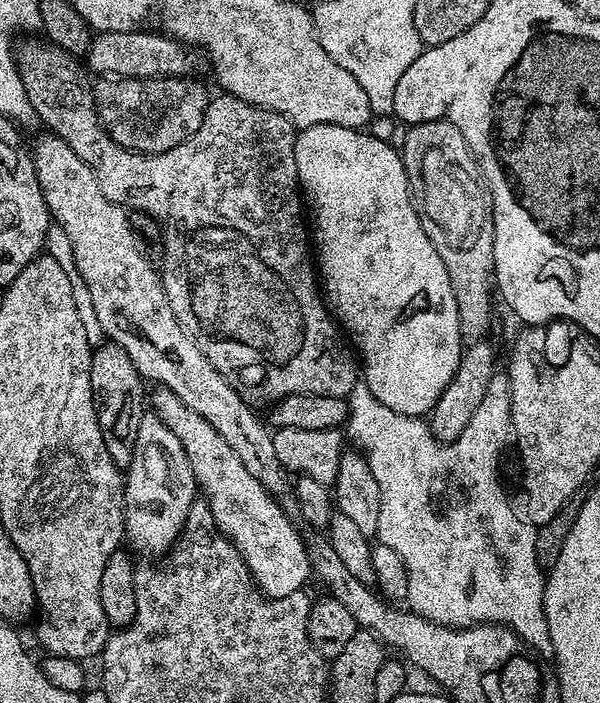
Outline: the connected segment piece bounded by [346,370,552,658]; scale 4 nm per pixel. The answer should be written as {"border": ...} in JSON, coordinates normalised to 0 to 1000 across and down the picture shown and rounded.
{"border":[[[833,526],[822,533],[777,612],[770,612],[760,626],[745,629],[727,623],[712,596],[663,589],[663,583],[637,578],[605,543],[592,546],[577,568],[578,619],[583,626],[587,619],[593,630],[588,633],[607,644],[617,669],[623,669],[633,698],[627,762],[632,772],[650,777],[650,782],[670,794],[673,817],[680,821],[678,863],[713,882],[735,882],[753,890],[785,886],[842,889],[872,915],[875,910],[888,922],[888,929],[918,935],[917,890],[910,890],[907,872],[910,814],[905,807],[900,809],[903,797],[897,789],[893,751],[862,724],[862,730],[853,724],[833,690],[833,647],[853,615],[853,568],[845,528]]]}

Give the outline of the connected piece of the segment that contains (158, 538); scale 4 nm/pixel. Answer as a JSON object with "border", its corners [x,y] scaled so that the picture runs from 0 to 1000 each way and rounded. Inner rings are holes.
{"border":[[[258,589],[235,592],[223,651],[207,677],[207,768],[215,774],[212,778],[222,787],[235,785],[240,794],[267,794],[285,785],[307,752],[317,720],[328,710],[327,676],[320,673],[310,640],[303,629],[297,629],[290,612],[277,607],[270,595]]]}

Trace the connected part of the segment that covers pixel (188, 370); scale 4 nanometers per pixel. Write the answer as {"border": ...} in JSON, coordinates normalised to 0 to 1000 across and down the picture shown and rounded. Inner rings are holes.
{"border":[[[73,191],[60,206],[52,206],[50,215],[80,306],[105,327],[110,339],[117,339],[117,350],[123,354],[127,393],[138,398],[147,414],[158,465],[167,472],[173,471],[185,488],[217,504],[217,515],[223,515],[235,538],[247,543],[255,541],[255,548],[282,552],[290,560],[297,560],[297,566],[303,566],[303,572],[310,572],[310,578],[317,578],[317,583],[323,583],[323,589],[337,589],[337,595],[343,595],[343,600],[350,600],[350,606],[357,606],[357,612],[363,612],[363,617],[377,623],[383,640],[397,646],[403,663],[410,663],[410,669],[417,669],[417,674],[423,674],[423,680],[437,686],[440,696],[463,714],[463,720],[470,720],[475,731],[488,737],[498,735],[500,721],[483,673],[463,657],[463,644],[457,642],[455,610],[435,593],[433,599],[420,587],[418,578],[412,575],[415,570],[382,546],[377,536],[357,526],[318,475],[300,462],[273,417],[268,388],[253,383],[255,371],[240,361],[237,347],[218,324],[215,303],[198,290],[183,287],[177,276],[170,276],[163,253],[157,253],[157,242],[150,242],[150,236],[143,236],[143,230],[137,230],[137,225],[130,225],[130,219],[123,219],[123,213],[117,213],[117,208],[103,202],[103,196]]]}

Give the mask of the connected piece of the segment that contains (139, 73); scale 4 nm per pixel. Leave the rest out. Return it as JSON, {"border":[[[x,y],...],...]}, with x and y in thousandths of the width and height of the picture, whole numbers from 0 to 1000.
{"border":[[[238,44],[158,47],[143,78],[145,101],[153,105],[162,102],[167,111],[202,114],[260,114],[265,108],[313,111],[325,104],[320,101],[327,97],[328,75],[315,64],[265,44]]]}

